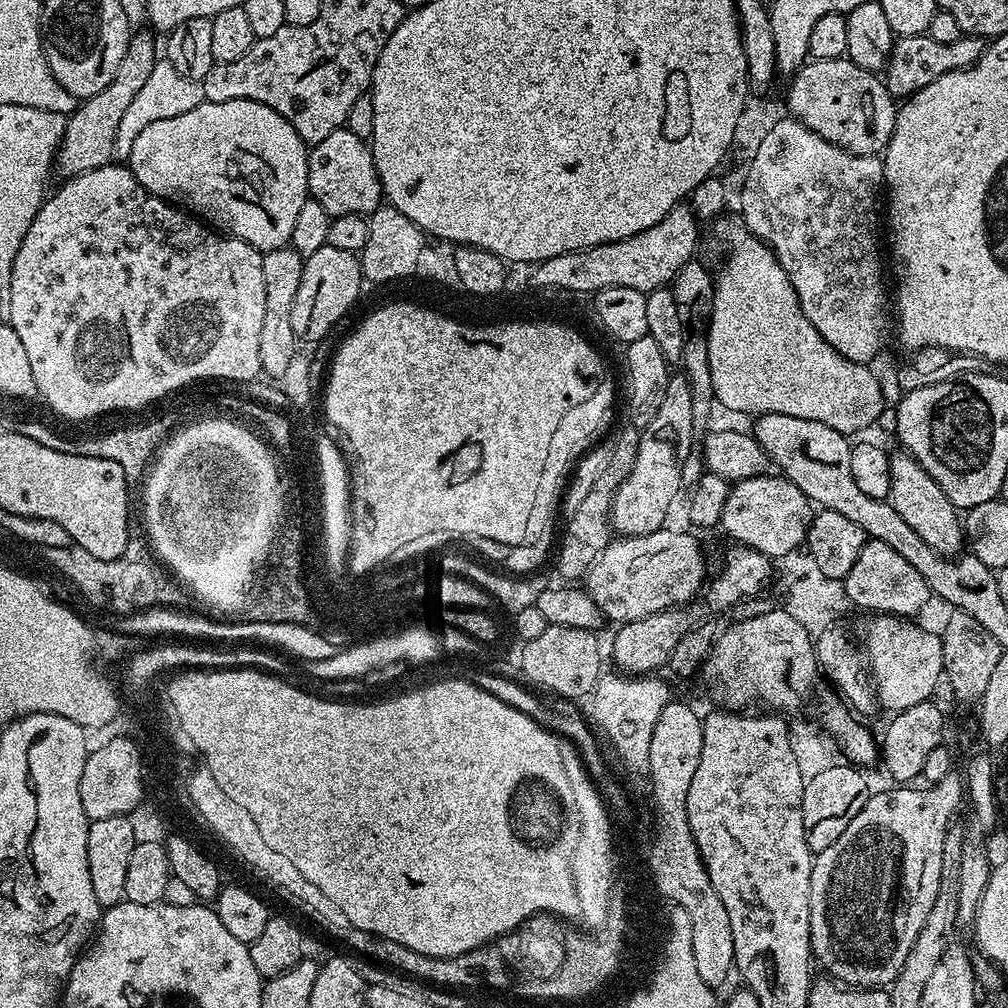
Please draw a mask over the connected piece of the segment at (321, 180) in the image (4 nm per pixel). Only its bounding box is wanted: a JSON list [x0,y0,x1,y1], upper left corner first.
[308,127,382,217]

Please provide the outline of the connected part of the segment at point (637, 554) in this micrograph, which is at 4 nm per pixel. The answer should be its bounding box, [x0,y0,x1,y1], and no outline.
[586,526,706,625]

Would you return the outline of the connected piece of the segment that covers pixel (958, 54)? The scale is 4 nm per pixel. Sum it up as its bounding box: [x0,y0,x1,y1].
[882,34,986,98]

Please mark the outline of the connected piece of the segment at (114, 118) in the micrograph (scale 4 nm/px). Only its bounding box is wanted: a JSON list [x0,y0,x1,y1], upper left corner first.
[54,31,158,178]

